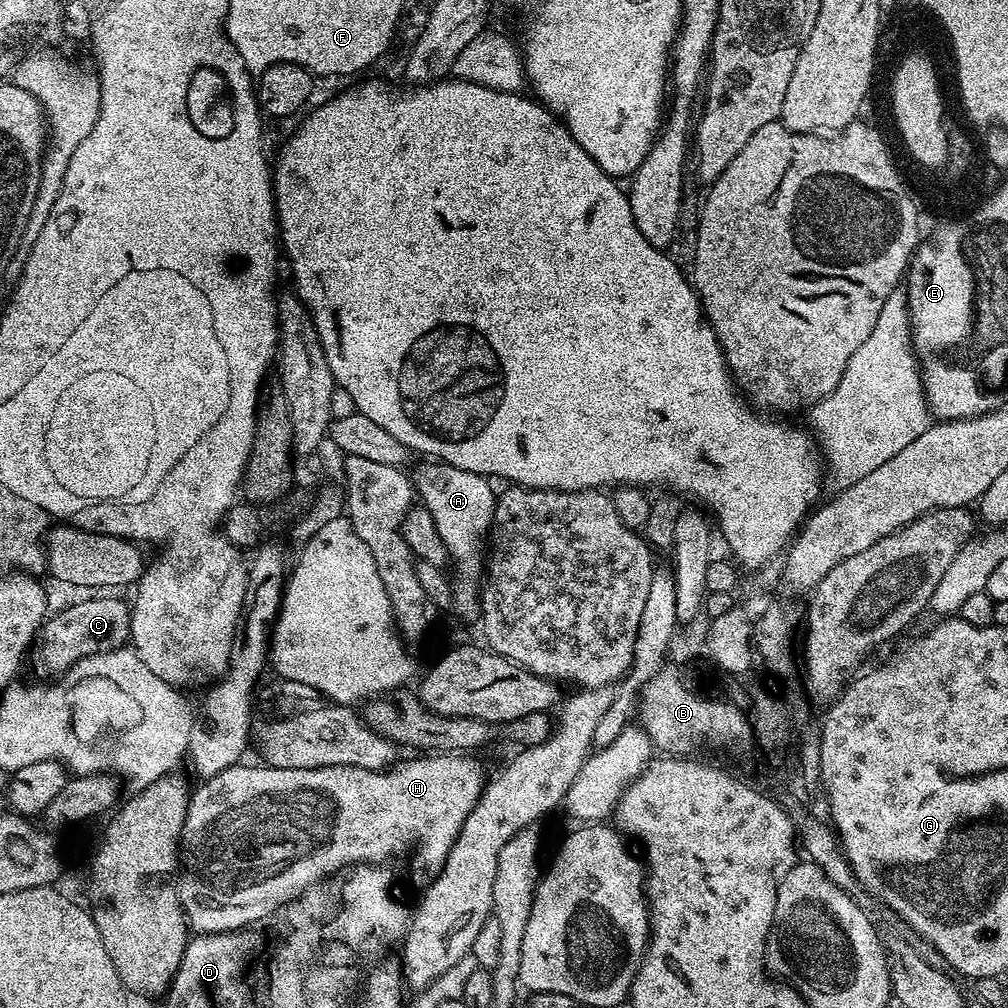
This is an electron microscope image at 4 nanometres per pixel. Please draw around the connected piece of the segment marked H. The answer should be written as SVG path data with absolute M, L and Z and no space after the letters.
M420 754L417 760L408 760L397 763L391 768L385 768L382 772L374 770L362 770L358 766L326 766L325 768L307 768L306 770L294 770L293 768L270 768L259 766L251 768L248 762L241 762L222 770L222 774L214 774L214 778L203 781L200 789L191 793L188 801L188 813L180 839L180 870L178 873L178 887L180 901L184 907L184 917L188 919L189 929L193 933L205 936L215 932L237 932L256 926L259 920L272 916L281 911L293 900L300 899L309 890L315 889L319 880L327 876L335 877L343 873L349 866L357 864L383 864L391 861L391 856L400 856L403 852L412 852L412 876L416 880L431 882L436 879L442 870L466 818L480 796L484 793L486 776L484 768L468 754Z

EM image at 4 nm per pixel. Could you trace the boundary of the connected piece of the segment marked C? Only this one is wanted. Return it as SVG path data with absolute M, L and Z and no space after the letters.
M96 594L93 600L80 600L69 608L64 608L60 613L49 615L40 626L40 634L34 641L34 647L30 652L30 664L40 678L59 678L70 671L82 658L112 652L115 648L125 647L129 643L132 634L132 609L129 601L119 600L116 594Z

